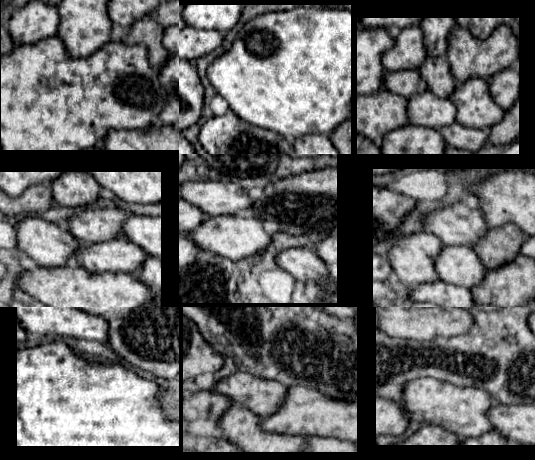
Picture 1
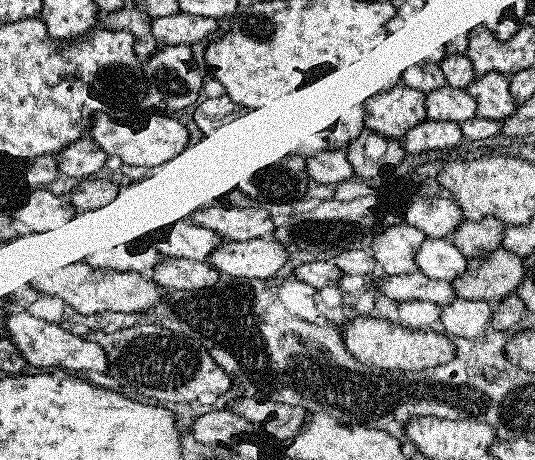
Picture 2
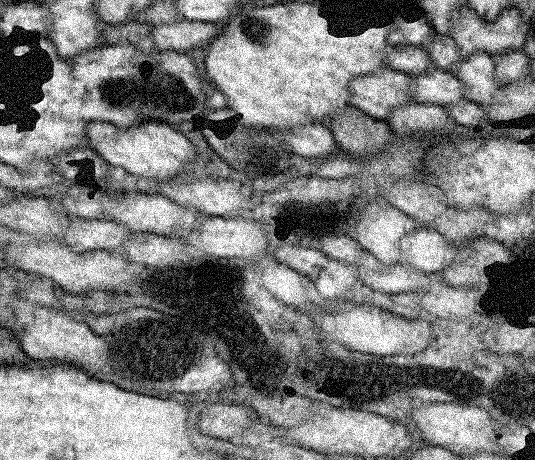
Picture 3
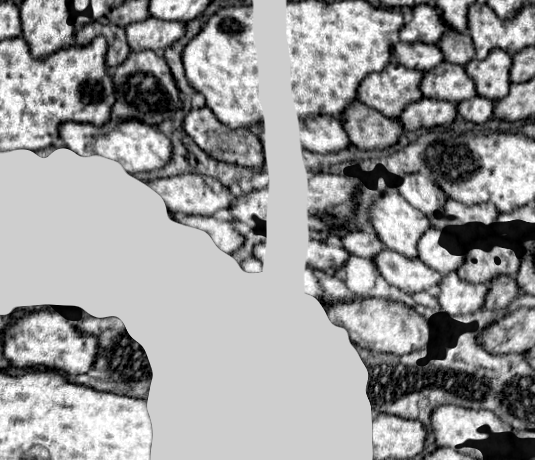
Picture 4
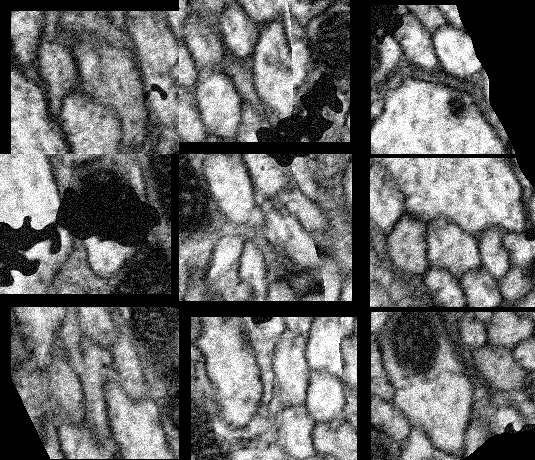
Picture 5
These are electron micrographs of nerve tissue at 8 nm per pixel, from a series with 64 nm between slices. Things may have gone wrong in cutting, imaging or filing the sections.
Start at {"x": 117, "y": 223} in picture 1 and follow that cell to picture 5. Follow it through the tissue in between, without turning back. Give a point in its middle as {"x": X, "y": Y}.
{"x": 204, "y": 43}

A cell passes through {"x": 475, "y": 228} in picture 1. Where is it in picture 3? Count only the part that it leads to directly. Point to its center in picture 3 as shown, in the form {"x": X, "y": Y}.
{"x": 424, "y": 203}

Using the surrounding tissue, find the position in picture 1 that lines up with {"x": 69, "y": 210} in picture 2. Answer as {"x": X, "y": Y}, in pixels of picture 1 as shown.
{"x": 58, "y": 238}

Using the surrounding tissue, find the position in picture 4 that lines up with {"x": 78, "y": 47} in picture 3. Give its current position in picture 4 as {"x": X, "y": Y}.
{"x": 57, "y": 48}

